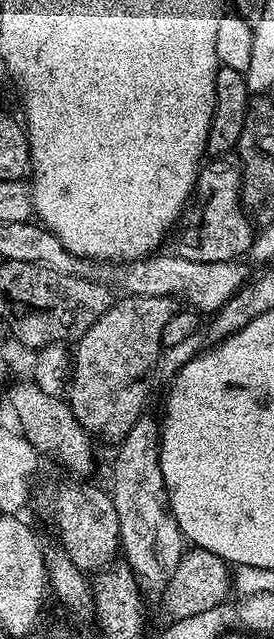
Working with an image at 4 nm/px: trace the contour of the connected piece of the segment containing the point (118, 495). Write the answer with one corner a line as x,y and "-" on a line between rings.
145,412
131,427
130,433
124,436
117,447
119,450
112,468
113,480
112,488
110,487
110,495
118,513
120,547
125,563
131,567
145,589
148,587
157,590
167,585
186,546
180,527
168,507
168,492
165,490
160,464
160,425
157,417
155,419
150,412

